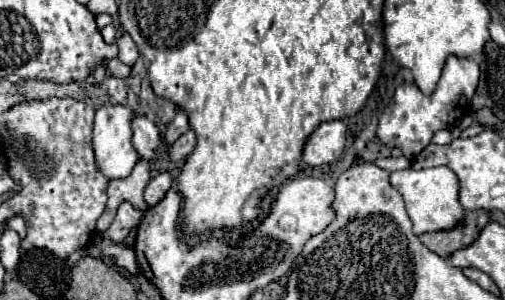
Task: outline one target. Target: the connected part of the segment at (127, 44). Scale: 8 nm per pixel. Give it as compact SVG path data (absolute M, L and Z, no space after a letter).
M123 34L117 38L117 46L119 46L119 60L133 66L139 56L139 50L137 50L137 44L133 42L133 38L129 34Z

